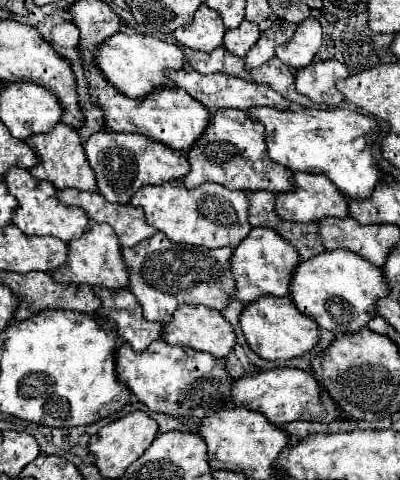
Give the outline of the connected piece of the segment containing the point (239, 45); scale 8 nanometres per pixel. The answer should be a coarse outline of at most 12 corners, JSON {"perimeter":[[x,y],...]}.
{"perimeter":[[243,20],[225,32],[225,48],[245,58],[261,36],[255,22]]}

